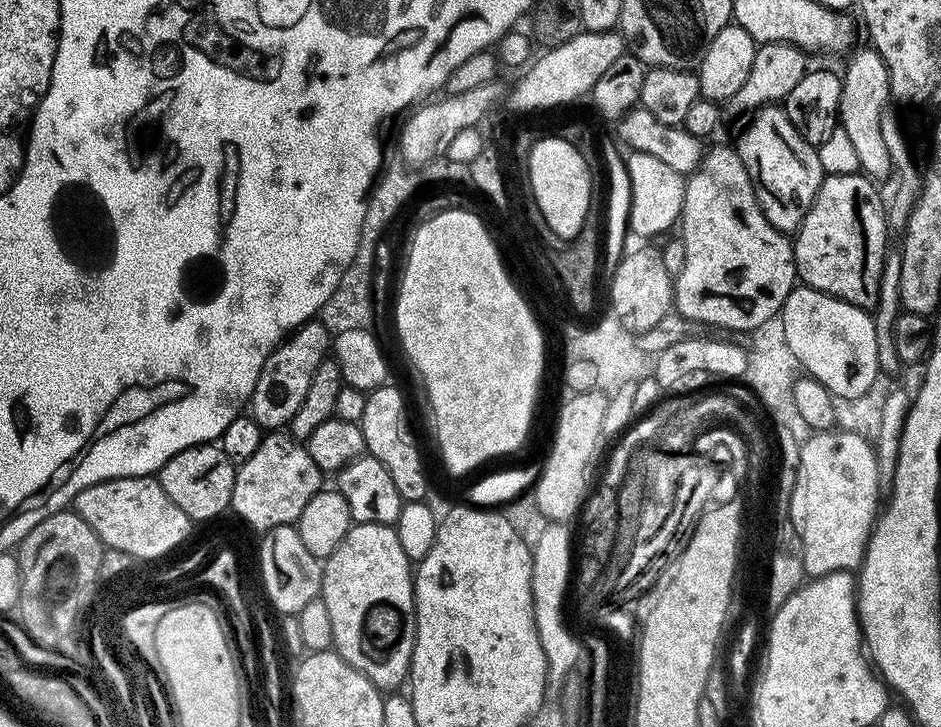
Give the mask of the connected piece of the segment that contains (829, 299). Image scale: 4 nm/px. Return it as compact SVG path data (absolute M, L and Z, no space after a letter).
M800 284L783 303L780 321L795 363L822 382L833 396L850 399L862 396L881 374L874 317L867 309Z

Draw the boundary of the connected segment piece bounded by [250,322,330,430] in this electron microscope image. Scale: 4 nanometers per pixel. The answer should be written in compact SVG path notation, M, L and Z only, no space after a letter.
M309 322L291 333L272 353L256 379L250 401L250 414L265 430L280 430L291 425L298 406L306 398L306 390L310 390L310 382L318 370L318 366L329 355L330 332L324 324Z

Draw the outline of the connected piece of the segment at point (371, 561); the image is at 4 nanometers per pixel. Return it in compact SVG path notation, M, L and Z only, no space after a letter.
M353 524L342 538L340 545L323 561L324 577L320 583L320 596L326 602L326 610L330 613L330 627L334 630L332 643L334 651L350 666L354 666L370 682L381 690L396 690L400 683L407 681L412 666L412 651L416 645L416 594L414 591L414 568L406 558L402 545L398 542L395 527L387 524Z

